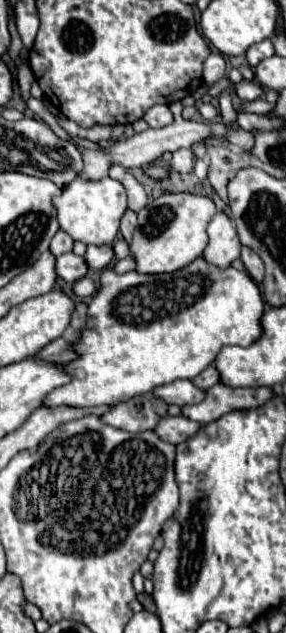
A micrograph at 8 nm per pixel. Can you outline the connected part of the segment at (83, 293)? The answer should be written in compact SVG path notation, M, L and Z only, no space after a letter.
M80 278L74 282L74 294L78 298L86 298L86 296L92 296L96 292L96 284L90 280L90 278Z

